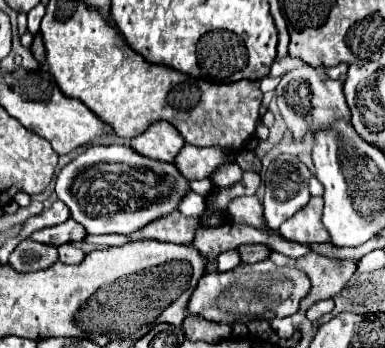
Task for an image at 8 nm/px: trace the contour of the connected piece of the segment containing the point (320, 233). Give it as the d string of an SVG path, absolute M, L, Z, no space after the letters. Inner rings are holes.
M320 196L310 198L310 202L302 210L298 210L290 220L286 220L286 224L282 224L278 232L286 240L300 242L300 244L330 242L330 234L322 224L322 206L324 200Z

